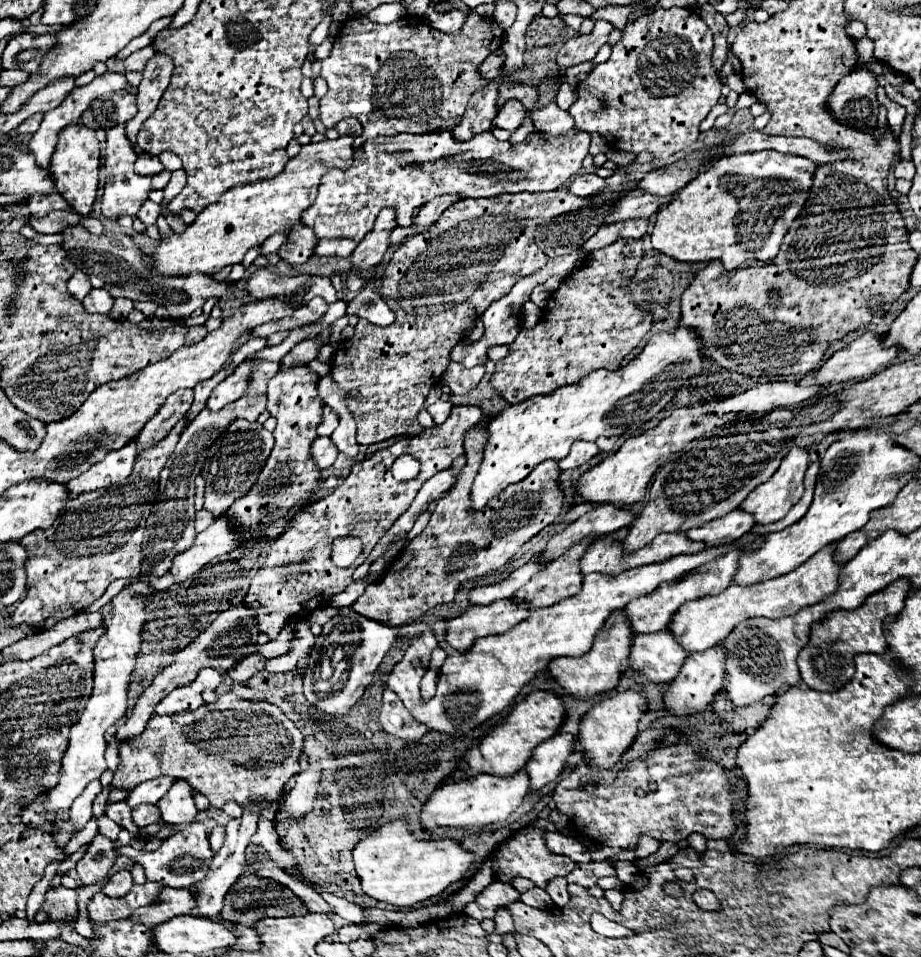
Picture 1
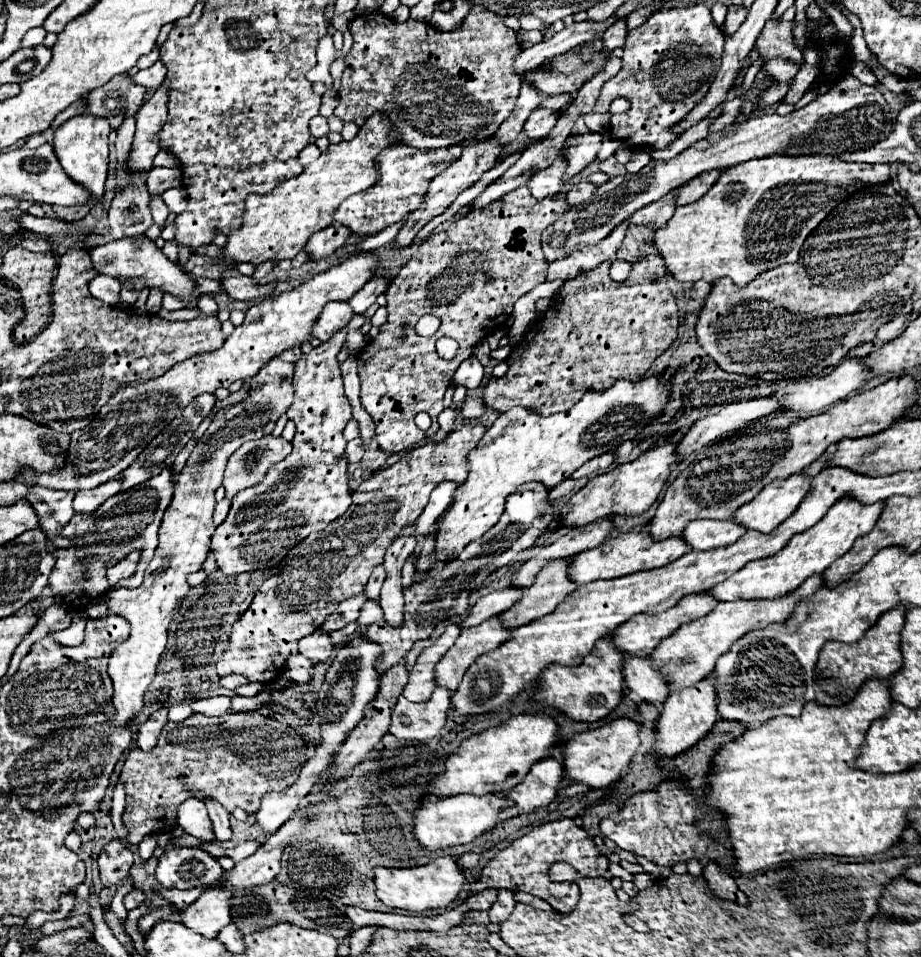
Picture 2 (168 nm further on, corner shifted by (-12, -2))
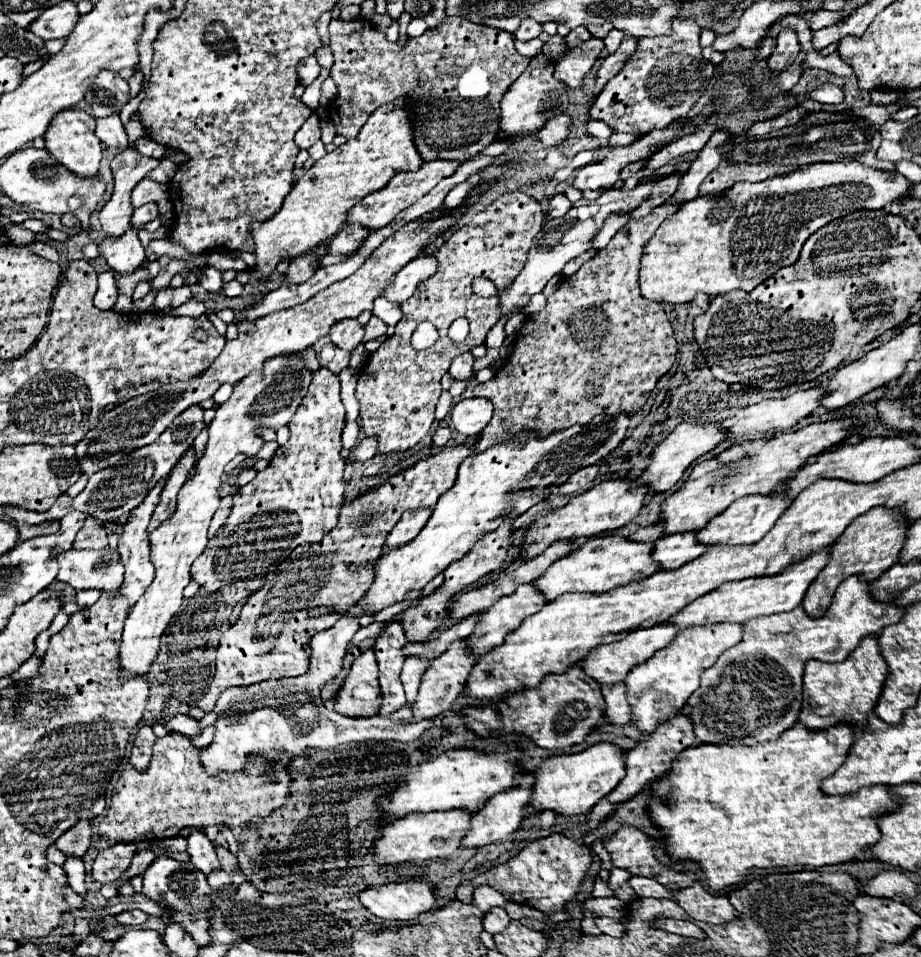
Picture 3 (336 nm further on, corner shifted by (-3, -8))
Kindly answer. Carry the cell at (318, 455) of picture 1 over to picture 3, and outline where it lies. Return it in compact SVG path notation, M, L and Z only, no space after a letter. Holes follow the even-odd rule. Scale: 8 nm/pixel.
M365 437L353 449L353 459L355 461L367 461L367 459L371 459L375 455L377 455L377 441L375 441L375 437Z

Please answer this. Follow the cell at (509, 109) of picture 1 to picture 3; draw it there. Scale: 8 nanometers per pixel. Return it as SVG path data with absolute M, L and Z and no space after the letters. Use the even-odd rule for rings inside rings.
M557 115L553 119L549 119L539 131L537 131L537 139L545 145L545 147L553 147L559 145L561 141L567 139L569 135L569 125L573 123L573 119L569 115Z

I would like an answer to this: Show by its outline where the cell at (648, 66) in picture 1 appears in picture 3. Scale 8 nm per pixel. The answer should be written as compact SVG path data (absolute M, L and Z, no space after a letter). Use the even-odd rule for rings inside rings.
M677 17L671 23L671 35L637 39L635 53L591 105L591 117L607 123L613 133L649 133L687 115L709 87L717 69L701 55L699 31L695 19Z

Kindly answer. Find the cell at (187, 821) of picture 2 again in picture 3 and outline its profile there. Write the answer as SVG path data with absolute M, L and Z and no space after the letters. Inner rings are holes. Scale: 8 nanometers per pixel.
M191 827L189 831L191 833L187 835L187 853L191 855L191 863L197 869L201 869L205 875L215 871L215 869L219 869L215 849L213 849L211 841L207 839L207 835L197 827Z

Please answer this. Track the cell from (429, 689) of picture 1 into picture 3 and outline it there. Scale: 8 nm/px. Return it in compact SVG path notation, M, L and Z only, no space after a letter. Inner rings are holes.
M345 615L331 629L317 633L311 639L311 667L301 677L285 677L263 681L251 687L225 689L215 705L215 711L219 713L219 719L215 721L217 733L213 737L213 743L201 753L201 763L209 775L215 775L219 771L239 771L245 767L245 757L249 753L265 753L269 759L291 759L295 755L301 755L305 747L331 749L344 743L360 743L365 740L411 743L419 739L421 733L433 725L433 721L415 721L409 707L401 707L389 717L369 718L344 717L323 707L319 689L335 675L339 675L343 667L343 655L347 653L347 645L357 629L359 619L349 619L349 615Z

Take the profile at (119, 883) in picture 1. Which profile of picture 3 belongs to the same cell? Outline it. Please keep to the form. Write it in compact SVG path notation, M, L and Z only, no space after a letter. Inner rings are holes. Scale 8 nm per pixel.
M133 909L133 911L123 911L123 913L115 915L115 919L121 925L143 925L147 921L147 915L143 911Z

